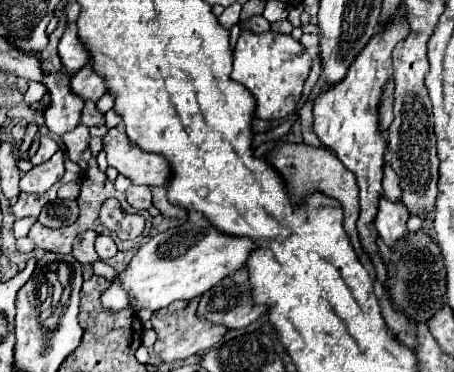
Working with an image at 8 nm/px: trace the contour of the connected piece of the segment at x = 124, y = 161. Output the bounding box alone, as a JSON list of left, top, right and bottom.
[103,129,169,185]

